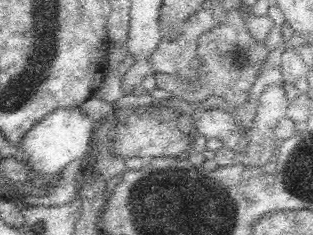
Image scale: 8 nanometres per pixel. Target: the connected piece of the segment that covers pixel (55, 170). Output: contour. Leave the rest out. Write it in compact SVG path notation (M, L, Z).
M80 106L74 108L58 107L55 111L47 114L24 136L21 143L27 151L27 161L32 172L48 175L55 179L69 163L75 163L77 160L90 156L94 149L95 138L92 135L96 126L98 123L83 113Z

